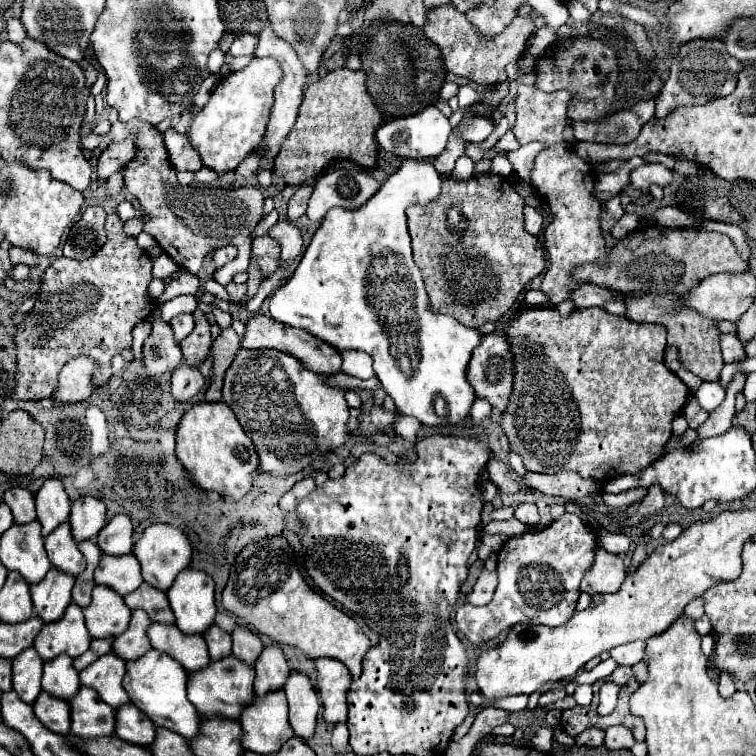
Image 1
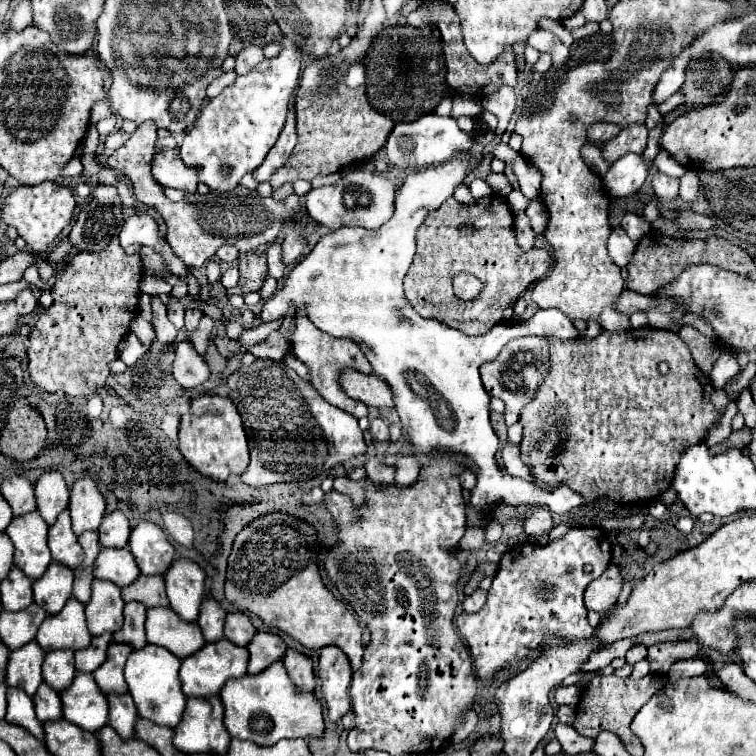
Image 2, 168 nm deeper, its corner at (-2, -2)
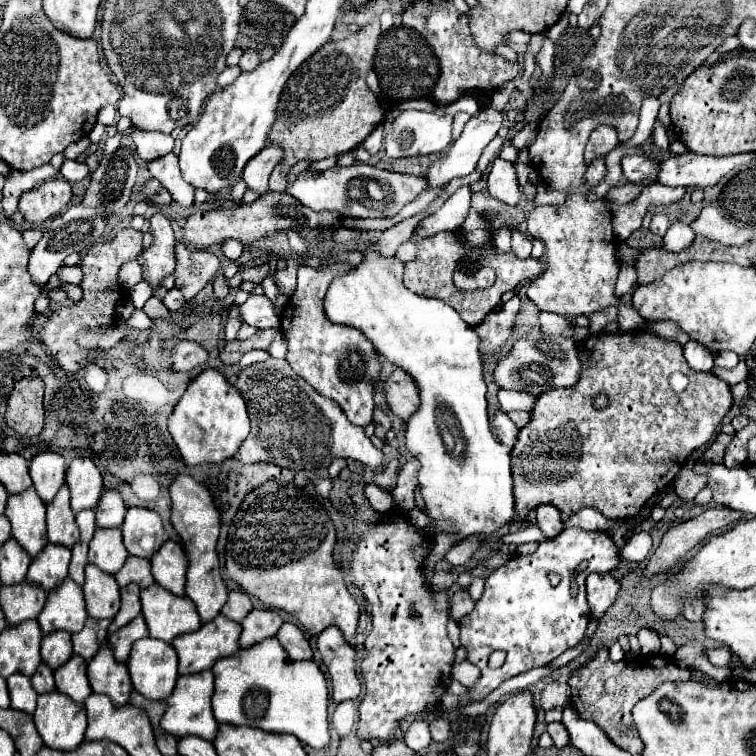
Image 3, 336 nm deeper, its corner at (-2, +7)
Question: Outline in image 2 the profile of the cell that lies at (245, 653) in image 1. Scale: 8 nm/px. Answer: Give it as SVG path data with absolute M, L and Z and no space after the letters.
M241 611L229 613L227 619L225 619L225 637L227 637L231 643L235 643L235 645L245 647L245 645L253 639L255 631L257 631L257 629L253 627L251 619L249 619L245 613L241 613Z

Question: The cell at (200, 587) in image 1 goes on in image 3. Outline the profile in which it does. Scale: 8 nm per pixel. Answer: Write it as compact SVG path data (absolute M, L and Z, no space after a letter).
M167 540L159 552L151 558L151 572L159 586L169 590L175 596L185 596L185 578L187 578L187 554L185 548L173 540Z

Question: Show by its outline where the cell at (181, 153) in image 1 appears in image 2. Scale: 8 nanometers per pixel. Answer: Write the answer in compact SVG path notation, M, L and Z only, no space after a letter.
M177 149L155 153L151 161L151 173L161 187L181 189L185 193L197 191L197 169L185 169Z

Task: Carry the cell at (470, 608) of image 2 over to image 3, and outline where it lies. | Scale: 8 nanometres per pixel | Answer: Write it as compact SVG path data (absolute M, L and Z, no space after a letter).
M467 590L455 592L453 598L451 598L451 610L449 610L449 612L451 612L451 618L453 618L453 620L463 618L465 614L469 614L469 610L473 610L473 606L475 606L475 602L473 602L473 598L469 596Z

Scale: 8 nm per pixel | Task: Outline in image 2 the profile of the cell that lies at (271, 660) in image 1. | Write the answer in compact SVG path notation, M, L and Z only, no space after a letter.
M257 631L253 641L247 645L251 659L249 659L249 675L257 675L263 669L267 669L271 663L281 661L287 645L285 641L275 635L275 633L267 633L267 631Z

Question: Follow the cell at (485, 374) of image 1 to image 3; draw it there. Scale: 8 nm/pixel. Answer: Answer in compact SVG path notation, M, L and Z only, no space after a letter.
M533 332L527 338L519 338L513 348L497 362L493 378L499 388L521 390L539 396L551 388L573 386L579 378L579 358L575 340L563 336L551 336L543 332Z

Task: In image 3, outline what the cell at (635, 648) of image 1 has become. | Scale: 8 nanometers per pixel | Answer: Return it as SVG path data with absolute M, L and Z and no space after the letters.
M641 628L637 632L637 640L641 644L641 654L643 656L655 656L659 654L659 634L649 630L649 628Z

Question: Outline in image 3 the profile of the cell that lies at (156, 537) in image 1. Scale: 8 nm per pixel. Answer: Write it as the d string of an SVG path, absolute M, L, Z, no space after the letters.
M129 508L121 530L125 548L139 558L151 558L157 548L161 548L161 544L165 542L161 516L149 508Z

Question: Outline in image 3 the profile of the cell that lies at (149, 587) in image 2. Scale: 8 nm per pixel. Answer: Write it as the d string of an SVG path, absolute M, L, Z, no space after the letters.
M131 556L125 566L115 574L115 580L117 584L123 588L127 584L137 584L139 588L149 588L155 584L153 580L153 574L151 574L151 562L145 560L145 558L137 558L137 556Z

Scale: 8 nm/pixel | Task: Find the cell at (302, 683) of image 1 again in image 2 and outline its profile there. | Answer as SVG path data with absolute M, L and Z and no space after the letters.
M287 649L283 657L283 665L289 673L289 677L295 681L295 685L303 691L313 691L315 689L315 675L313 675L313 663L307 655Z

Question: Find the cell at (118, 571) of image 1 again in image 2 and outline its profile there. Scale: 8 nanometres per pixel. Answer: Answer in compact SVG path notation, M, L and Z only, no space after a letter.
M101 549L93 567L97 579L115 583L117 587L127 587L139 577L139 569L131 551L127 549Z

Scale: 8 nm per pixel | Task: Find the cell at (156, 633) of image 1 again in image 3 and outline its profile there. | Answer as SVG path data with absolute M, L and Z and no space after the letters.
M159 584L141 590L143 616L151 638L171 642L173 638L201 628L197 608L187 596L173 596Z

